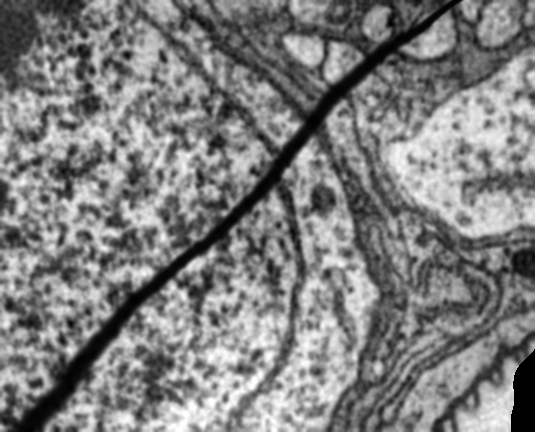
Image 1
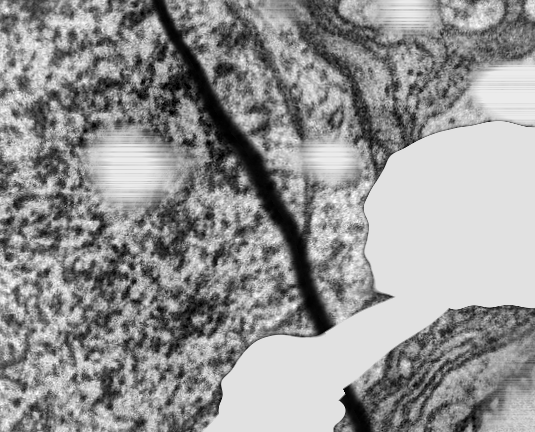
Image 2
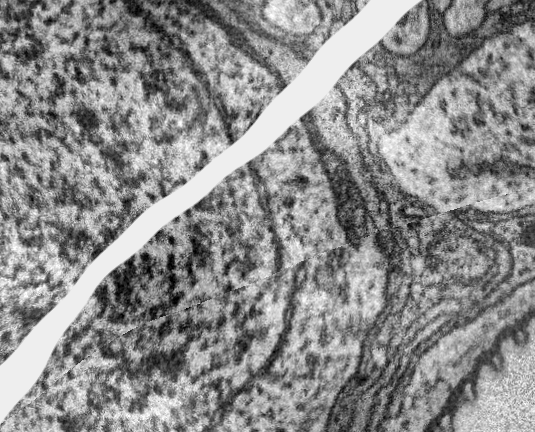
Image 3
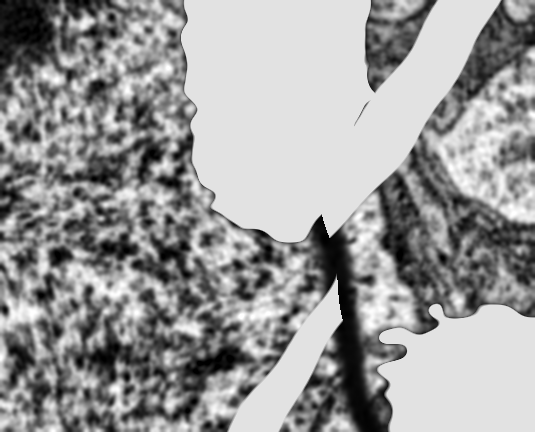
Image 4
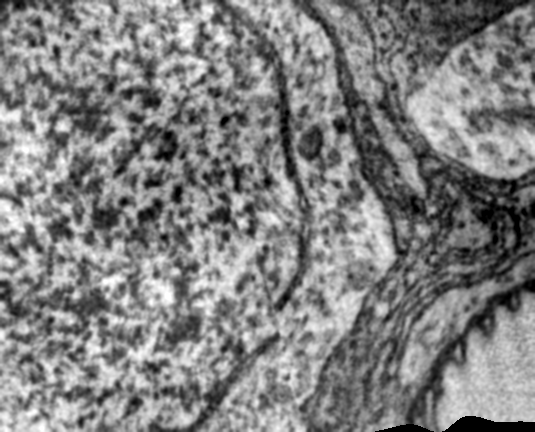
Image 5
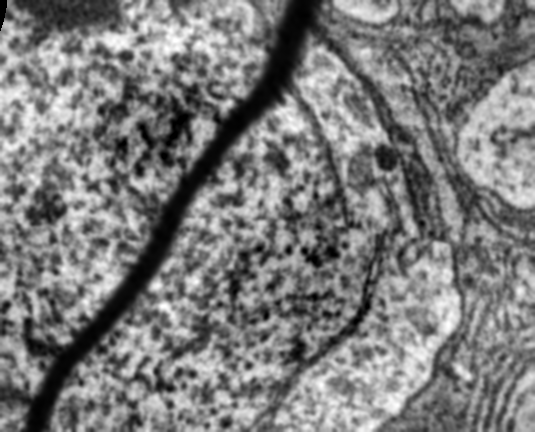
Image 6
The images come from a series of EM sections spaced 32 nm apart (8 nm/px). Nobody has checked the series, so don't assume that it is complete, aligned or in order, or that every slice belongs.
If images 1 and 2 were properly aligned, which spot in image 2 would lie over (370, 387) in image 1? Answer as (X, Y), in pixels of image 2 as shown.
(393, 383)

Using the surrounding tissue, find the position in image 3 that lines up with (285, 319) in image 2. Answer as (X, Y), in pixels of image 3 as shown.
(244, 382)

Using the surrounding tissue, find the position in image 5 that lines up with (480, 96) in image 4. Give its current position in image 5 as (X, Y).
(445, 62)

